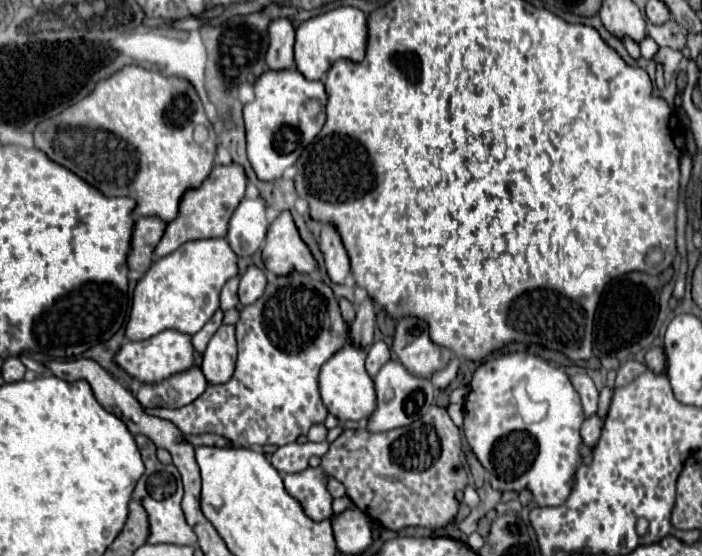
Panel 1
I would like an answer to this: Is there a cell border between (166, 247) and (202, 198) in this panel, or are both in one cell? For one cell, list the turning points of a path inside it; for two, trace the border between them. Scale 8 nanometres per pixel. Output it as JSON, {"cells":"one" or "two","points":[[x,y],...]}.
{"cells":"one","points":[[181,221]]}

